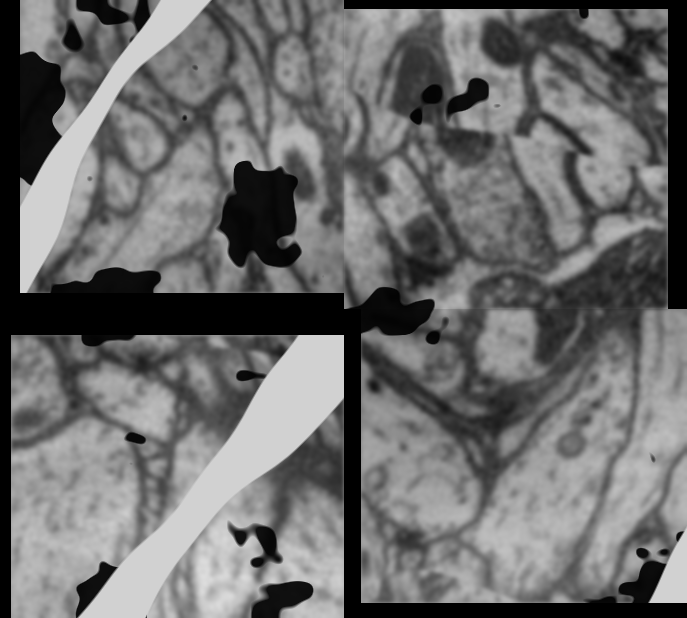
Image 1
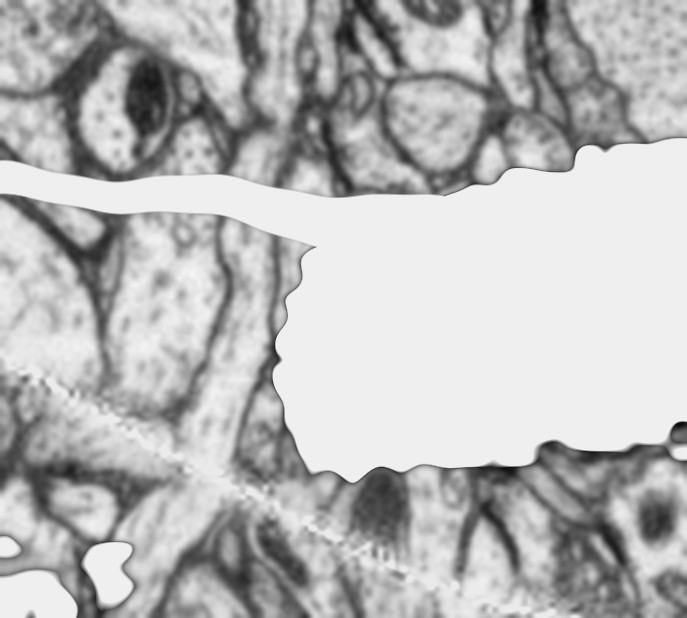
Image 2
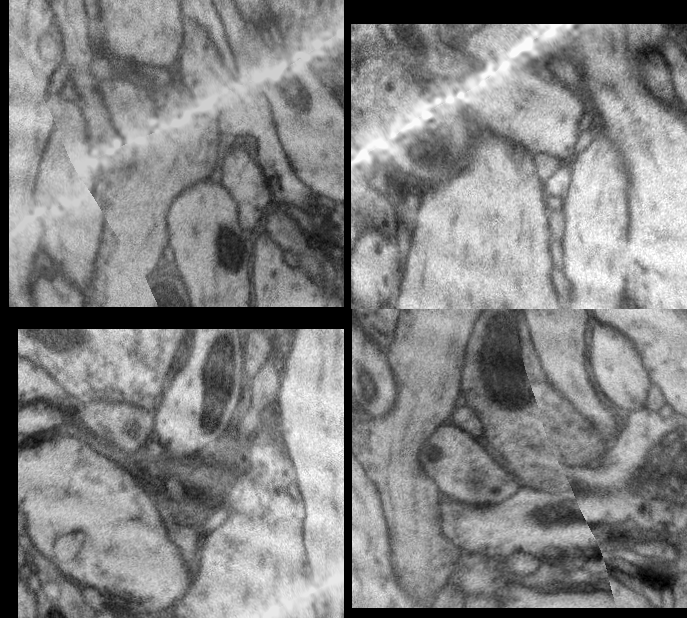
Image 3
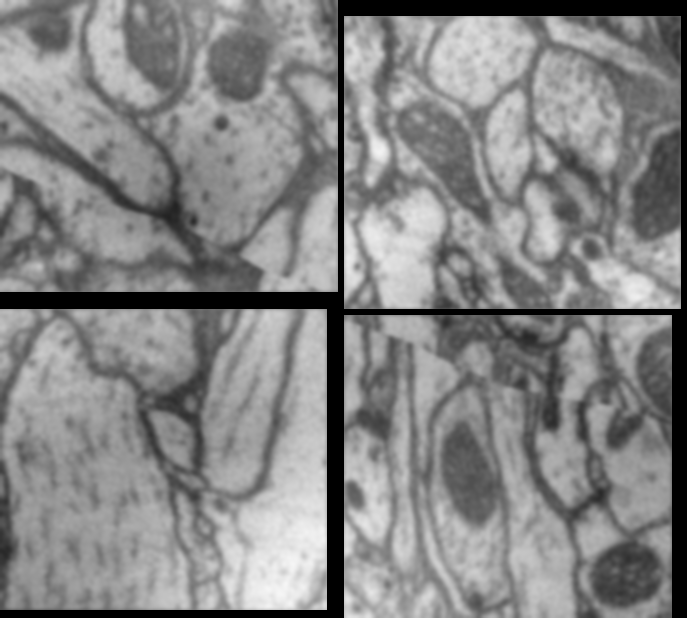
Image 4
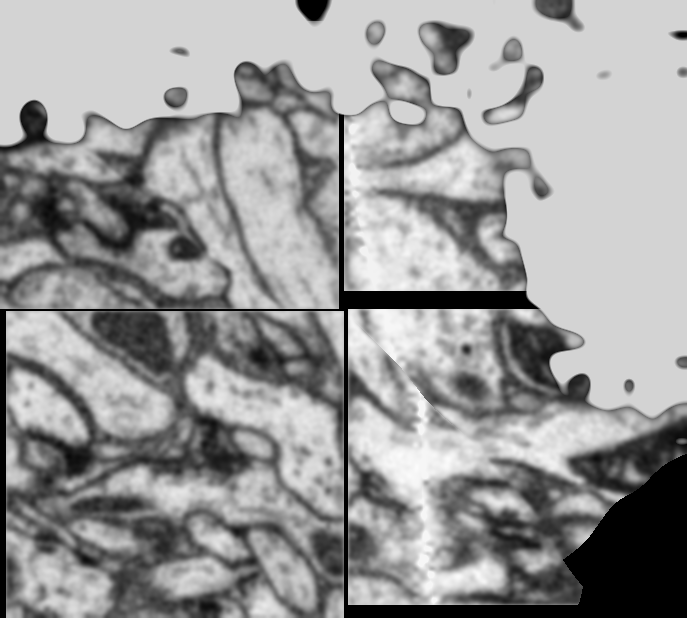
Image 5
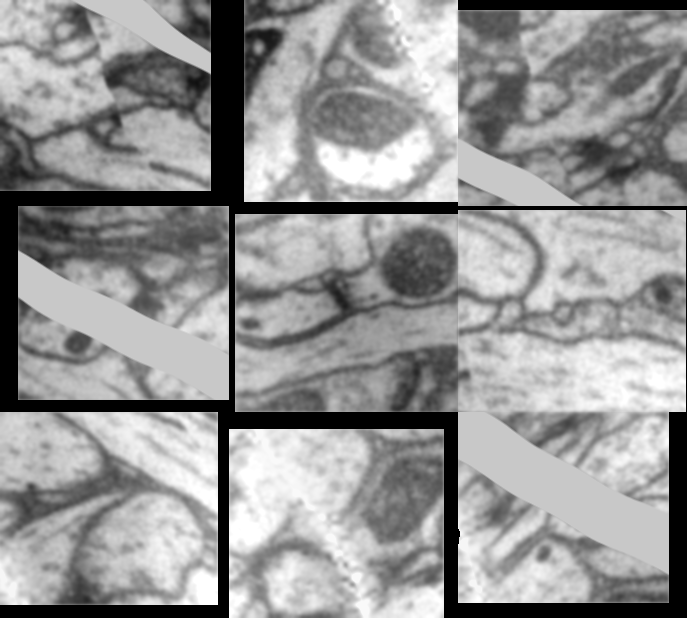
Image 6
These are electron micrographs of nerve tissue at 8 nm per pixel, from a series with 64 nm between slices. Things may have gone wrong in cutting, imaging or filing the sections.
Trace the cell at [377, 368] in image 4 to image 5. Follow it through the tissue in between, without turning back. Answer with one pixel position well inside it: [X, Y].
[285, 344]

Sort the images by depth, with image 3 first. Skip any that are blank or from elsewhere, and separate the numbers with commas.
3, 1, 2, 5, 6, 4

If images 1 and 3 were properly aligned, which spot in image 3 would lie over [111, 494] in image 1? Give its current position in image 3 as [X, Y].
[528, 234]

